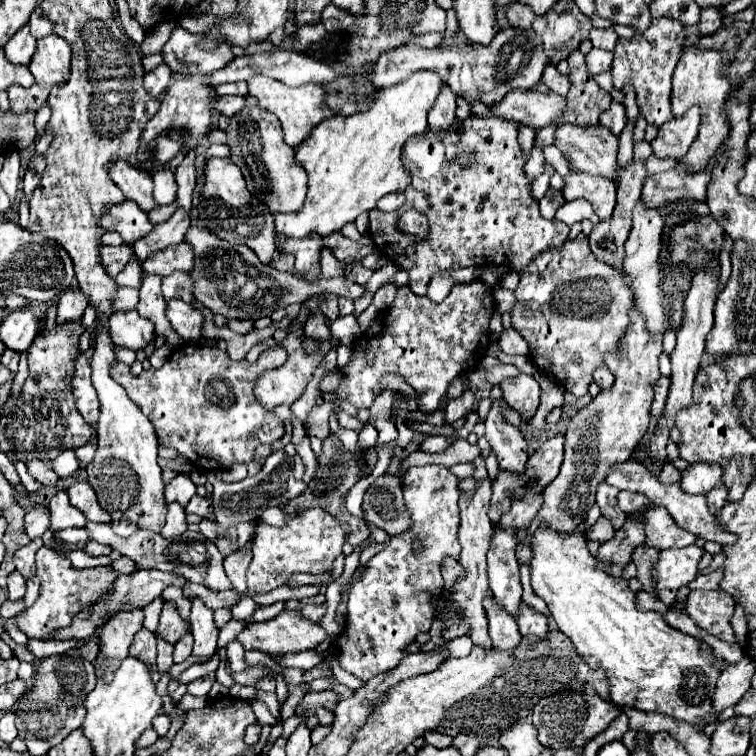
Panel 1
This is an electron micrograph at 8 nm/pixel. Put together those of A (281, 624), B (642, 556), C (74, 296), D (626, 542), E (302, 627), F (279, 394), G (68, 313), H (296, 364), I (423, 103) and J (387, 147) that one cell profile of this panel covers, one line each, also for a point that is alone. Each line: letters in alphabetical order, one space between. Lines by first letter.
A E
B
C G
D
F H
I J

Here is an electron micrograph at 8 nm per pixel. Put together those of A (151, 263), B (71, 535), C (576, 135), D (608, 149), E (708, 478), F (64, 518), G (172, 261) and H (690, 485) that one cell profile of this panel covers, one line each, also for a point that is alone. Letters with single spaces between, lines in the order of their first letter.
A G
B
C D
E H
F

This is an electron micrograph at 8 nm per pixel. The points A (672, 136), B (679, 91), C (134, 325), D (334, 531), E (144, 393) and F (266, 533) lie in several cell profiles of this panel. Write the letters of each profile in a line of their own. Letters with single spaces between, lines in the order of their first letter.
A
B
C
D F
E

